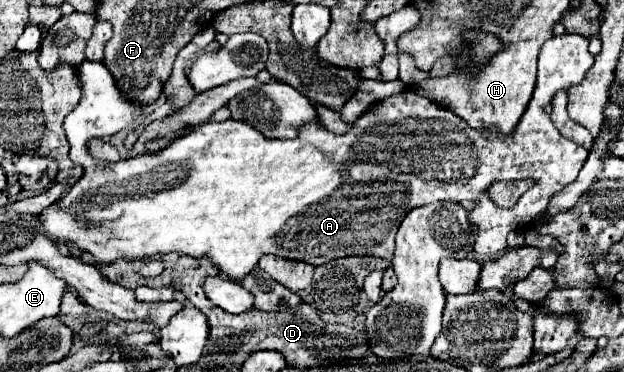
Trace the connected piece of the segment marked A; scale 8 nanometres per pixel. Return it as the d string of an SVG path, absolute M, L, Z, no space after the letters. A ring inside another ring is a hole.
M565 33L563 35L555 35L550 40L546 41L542 52L540 52L540 58L538 58L538 82L536 82L536 90L532 94L532 100L524 112L524 116L520 118L520 124L516 124L516 128L508 134L508 136L500 136L500 132L496 132L496 128L492 128L492 132L476 132L474 128L468 126L466 120L462 120L460 116L456 116L452 110L444 108L444 106L436 106L434 102L430 102L428 98L424 96L418 96L416 92L412 90L404 90L402 94L396 94L396 96L386 96L384 100L378 102L378 106L372 106L368 108L362 116L356 118L356 122L352 124L352 128L346 132L346 134L334 134L330 132L328 128L324 128L320 122L316 124L304 124L300 126L300 132L294 140L270 140L266 138L262 132L258 132L256 128L244 124L244 122L238 122L238 120L224 120L224 122L204 122L200 126L196 126L190 134L186 134L184 138L178 138L174 140L174 144L170 144L168 148L164 148L160 154L144 154L144 156L136 156L136 158L130 158L126 162L114 162L114 164L106 164L106 162L100 162L100 160L94 160L90 158L88 154L88 140L93 138L110 137L122 129L130 126L142 112L144 108L138 108L138 104L134 102L126 102L126 98L120 94L120 90L116 88L116 82L112 80L112 74L108 72L108 68L102 64L102 62L84 62L80 64L78 68L78 80L80 80L80 86L82 86L82 98L78 102L78 106L74 108L72 114L68 114L64 118L64 130L66 130L66 138L70 142L70 160L74 164L78 164L82 168L82 176L80 180L72 186L70 194L58 204L52 204L48 210L42 212L40 216L40 232L42 234L48 234L52 240L70 240L74 242L76 246L80 246L82 250L90 252L98 262L106 264L106 262L112 262L116 258L128 258L128 260L136 260L136 258L150 258L154 254L168 254L168 252L180 252L180 254L188 254L188 256L206 256L208 260L212 260L214 264L220 266L220 270L224 274L228 274L230 278L244 278L252 268L256 268L260 256L264 254L276 254L280 258L288 258L288 260L302 260L302 262L308 262L312 266L320 266L320 264L326 264L334 258L344 258L344 256L380 256L380 258L386 258L386 260L392 260L394 256L394 236L396 236L396 228L400 226L400 222L404 220L404 216L412 210L412 208L418 208L418 206L426 206L430 202L436 202L436 200L450 200L450 202L464 202L464 200L470 200L474 202L474 210L468 212L468 220L472 222L472 226L476 228L476 243L474 246L474 252L478 256L482 257L497 257L505 251L506 248L506 236L508 232L516 230L516 228L524 228L526 224L530 226L538 216L542 216L548 208L548 202L550 198L560 192L566 184L574 182L580 168L584 166L586 158L588 158L588 150L580 144L576 144L574 140L568 140L564 138L552 124L550 116L544 112L544 106L552 102L552 96L558 92L558 90L568 90L570 86L576 86L580 84L580 80L584 78L584 74L588 72L588 68L594 64L594 56L588 52L589 39L579 34L569 34ZM526 178L532 178L534 180L534 186L532 190L528 190L518 202L514 208L500 208L496 206L488 196L488 188L494 184L494 182L500 182L500 180L521 180Z

